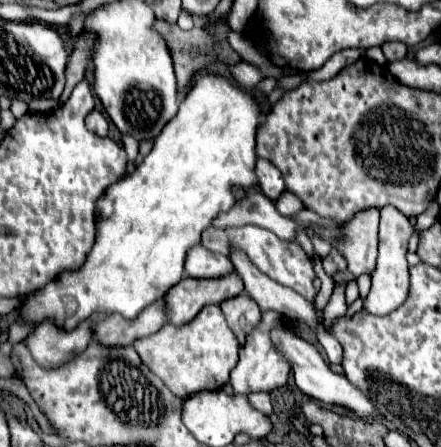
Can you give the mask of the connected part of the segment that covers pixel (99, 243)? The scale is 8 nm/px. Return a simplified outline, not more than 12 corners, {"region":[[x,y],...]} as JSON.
{"region":[[198,74],[96,242],[20,310],[132,320],[256,178],[260,104]]}

